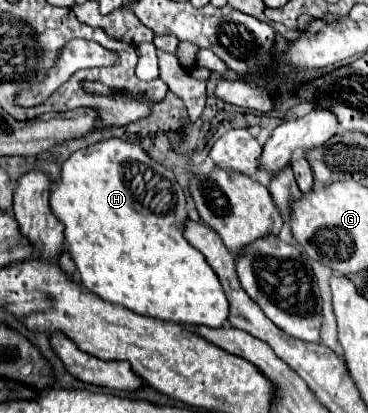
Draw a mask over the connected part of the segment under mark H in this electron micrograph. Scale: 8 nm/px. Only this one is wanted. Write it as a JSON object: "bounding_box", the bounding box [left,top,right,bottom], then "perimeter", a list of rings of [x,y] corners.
{"bounding_box":[50,138,228,328],"perimeter":[[[108,138],[74,152],[62,162],[62,174],[50,194],[50,206],[54,216],[66,228],[66,250],[78,266],[84,286],[102,300],[126,306],[144,316],[178,324],[204,324],[212,328],[224,324],[228,316],[224,288],[220,288],[220,280],[204,256],[184,238],[188,220],[184,190],[174,172],[156,162],[140,144],[122,138]]]}

